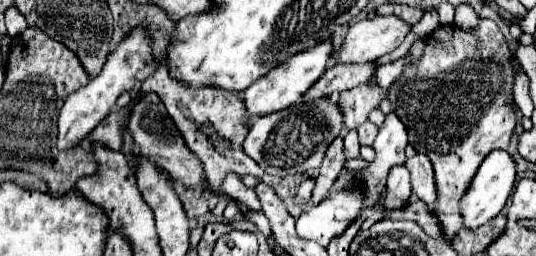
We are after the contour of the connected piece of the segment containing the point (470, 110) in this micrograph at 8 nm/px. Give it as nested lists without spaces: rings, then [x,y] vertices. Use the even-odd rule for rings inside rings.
[[[481,19],[479,29],[463,31],[457,25],[439,25],[427,39],[425,53],[419,61],[405,67],[403,75],[389,87],[389,99],[397,117],[405,123],[409,131],[409,143],[425,153],[435,169],[439,199],[433,207],[439,215],[439,223],[445,229],[445,237],[451,239],[461,227],[463,215],[459,215],[459,199],[463,199],[463,191],[467,183],[471,183],[471,175],[479,169],[485,155],[495,149],[507,149],[517,127],[517,107],[513,103],[513,85],[515,85],[515,67],[513,53],[491,19]]]

